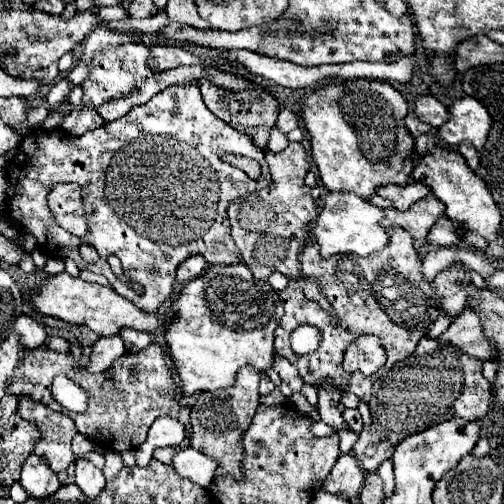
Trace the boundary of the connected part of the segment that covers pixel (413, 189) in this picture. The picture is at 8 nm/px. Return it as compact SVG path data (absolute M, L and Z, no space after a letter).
M412 180L412 182L410 182L408 186L404 186L404 188L396 188L396 184L388 184L388 186L380 188L378 196L390 200L392 206L398 208L398 210L408 210L414 202L418 202L418 200L424 198L424 196L428 196L430 192L432 192L432 190L430 190L428 186Z

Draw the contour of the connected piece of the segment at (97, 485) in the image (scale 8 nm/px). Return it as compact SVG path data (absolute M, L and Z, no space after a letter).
M88 460L76 462L76 486L84 492L84 496L94 498L104 488L104 484L106 480L102 476L102 470L98 470Z

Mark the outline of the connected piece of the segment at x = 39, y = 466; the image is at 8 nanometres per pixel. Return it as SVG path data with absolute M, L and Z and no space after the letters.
M30 454L30 458L22 466L20 484L30 498L46 498L60 488L56 474L40 460L40 456L34 454Z

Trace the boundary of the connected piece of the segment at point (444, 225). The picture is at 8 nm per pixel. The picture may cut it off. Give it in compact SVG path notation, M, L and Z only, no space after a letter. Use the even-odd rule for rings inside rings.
M442 216L434 226L432 232L428 232L428 244L434 246L456 246L460 244L460 234L458 234L458 224L448 220L448 216Z

